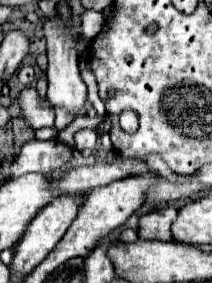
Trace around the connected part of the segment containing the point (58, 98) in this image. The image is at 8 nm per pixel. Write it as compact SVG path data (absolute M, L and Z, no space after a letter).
M59 16L47 20L43 28L45 28L45 38L47 38L47 58L49 58L49 64L47 64L47 78L49 78L47 100L53 108L61 106L69 114L75 114L75 118L83 116L83 106L87 102L87 86L79 76L79 66L77 66L79 60L77 60L73 42L69 40L67 34L61 32L61 18Z

